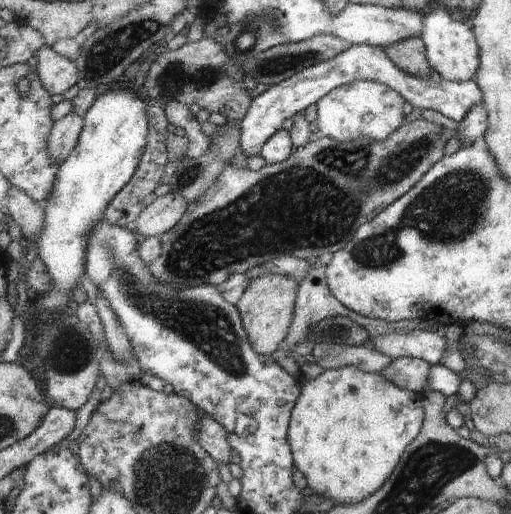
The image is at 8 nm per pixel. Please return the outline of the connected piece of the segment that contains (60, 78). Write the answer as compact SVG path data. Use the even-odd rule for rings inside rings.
M43 46L38 51L37 71L42 84L52 94L65 93L79 81L78 65L71 58L56 52L52 46Z

